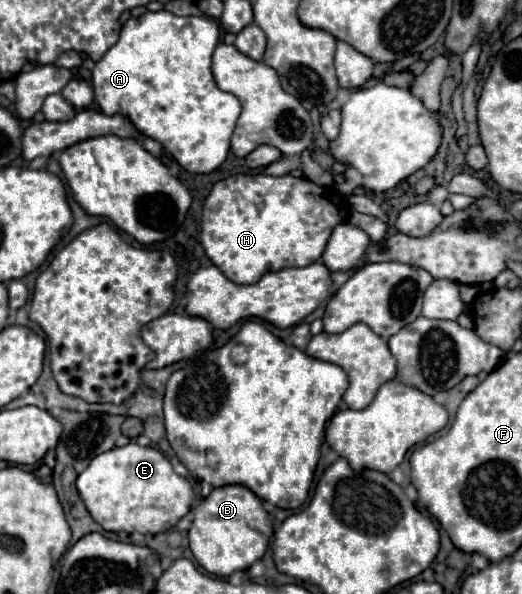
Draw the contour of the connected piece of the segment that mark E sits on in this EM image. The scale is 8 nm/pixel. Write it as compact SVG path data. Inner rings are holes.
M130 442L122 448L112 448L108 452L102 452L96 456L90 466L78 476L76 480L78 494L90 512L90 516L108 532L140 532L140 534L162 534L178 524L180 518L184 518L190 512L192 506L192 486L186 478L178 476L172 468L172 464L164 458L162 452L150 446L138 446L136 442Z

